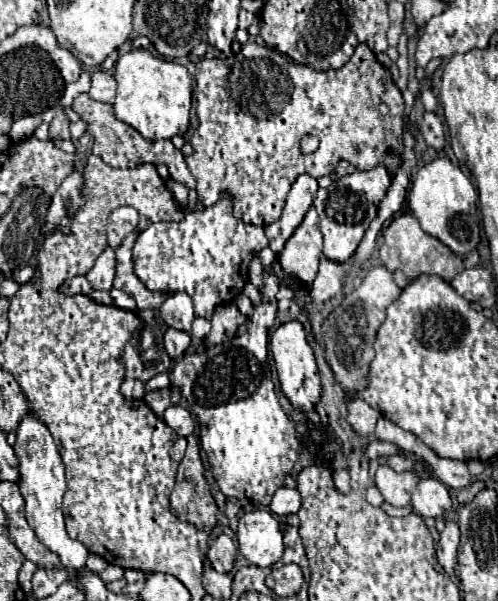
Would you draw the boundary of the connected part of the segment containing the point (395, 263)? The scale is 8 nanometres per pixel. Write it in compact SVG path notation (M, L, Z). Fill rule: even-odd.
M412 213L398 215L388 225L388 229L384 229L384 243L380 247L380 261L390 271L402 269L408 279L414 279L414 277L418 277L422 273L432 273L432 275L440 275L448 283L464 269L462 259L458 255L454 255L448 247L442 249L442 243L436 237L424 233L420 229L418 219ZM442 251L444 251L444 259L442 259Z

